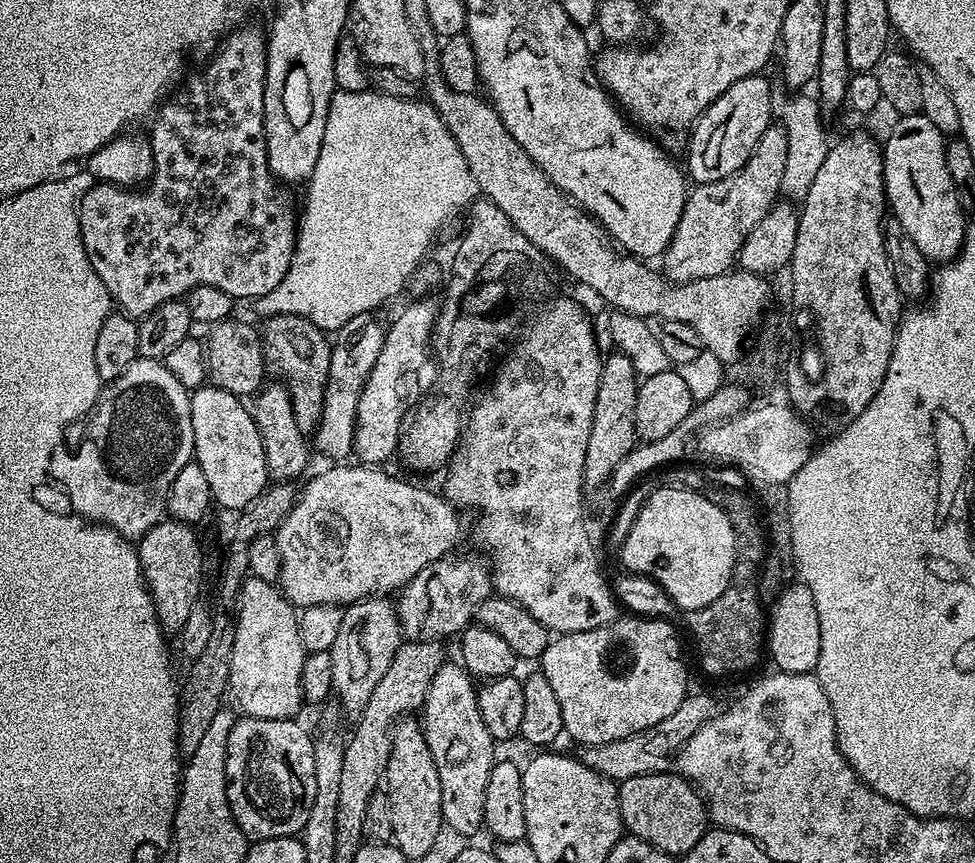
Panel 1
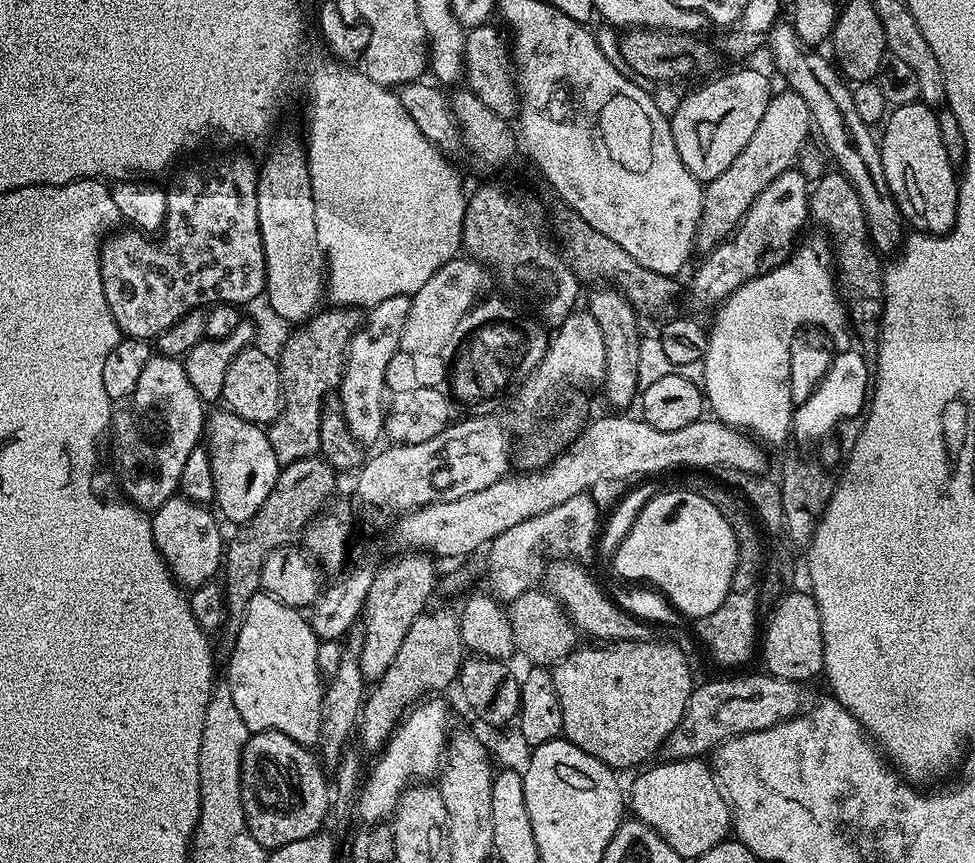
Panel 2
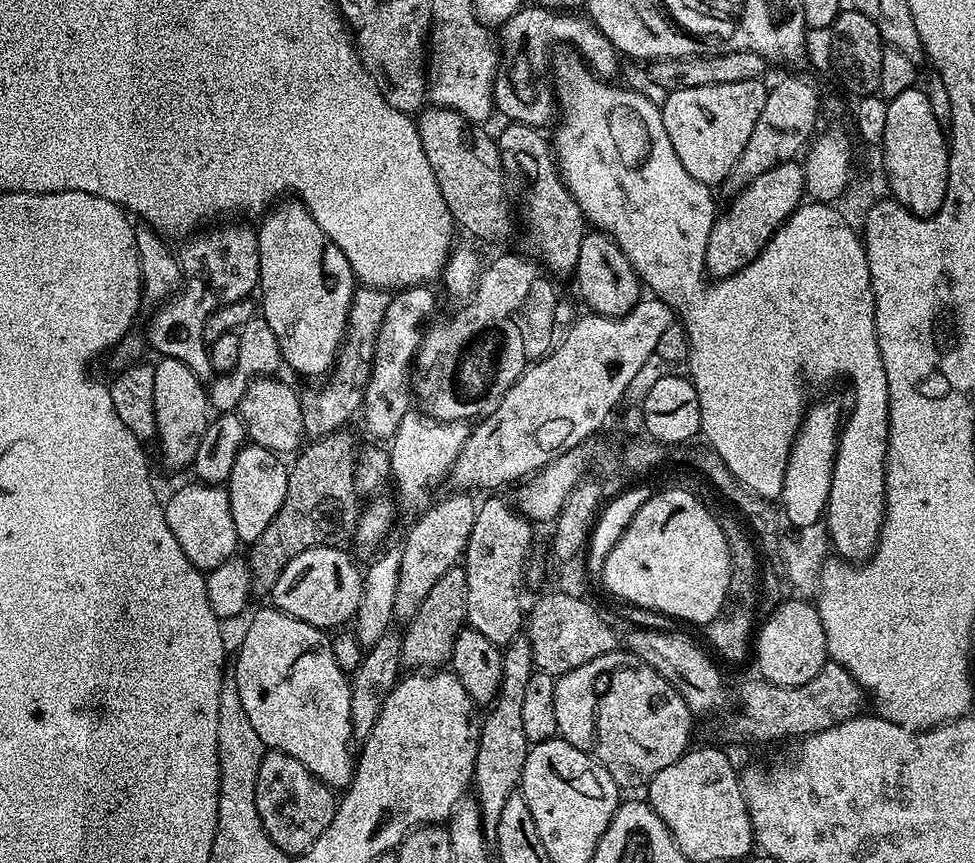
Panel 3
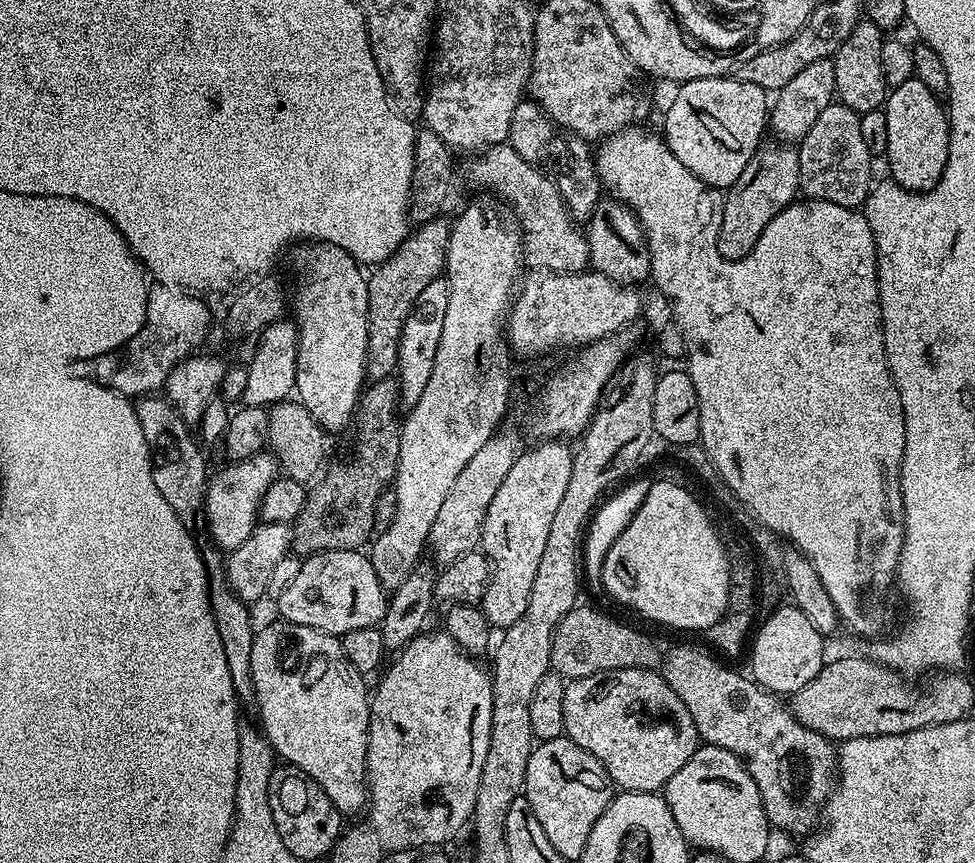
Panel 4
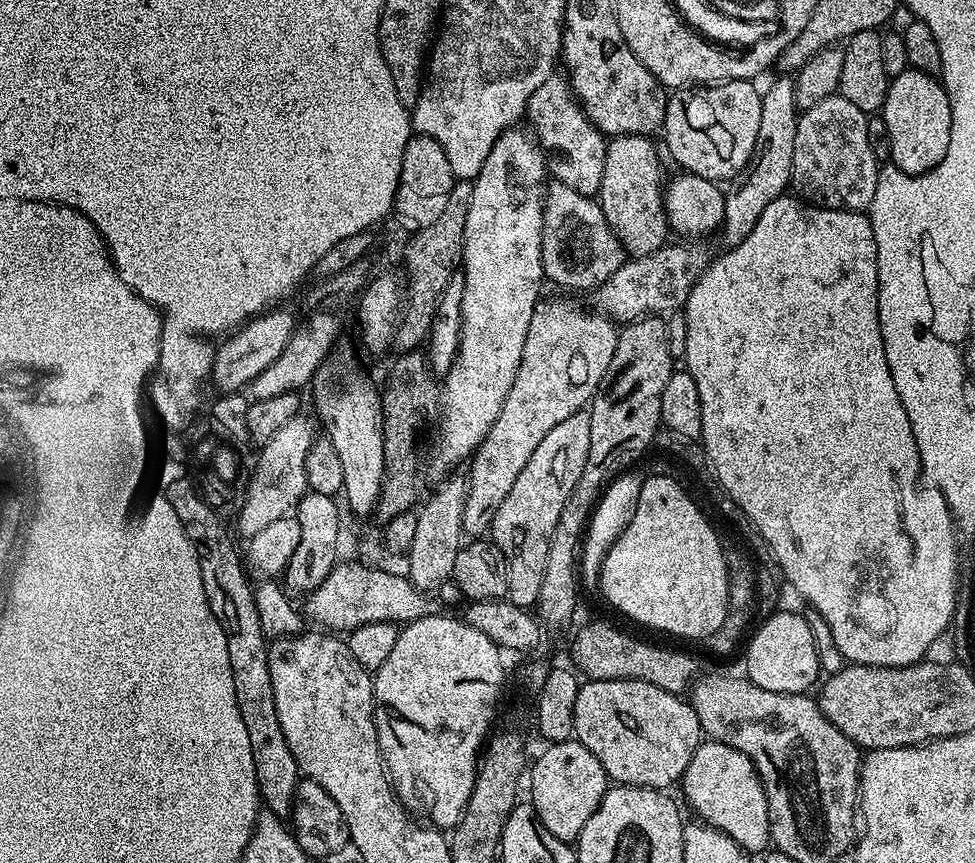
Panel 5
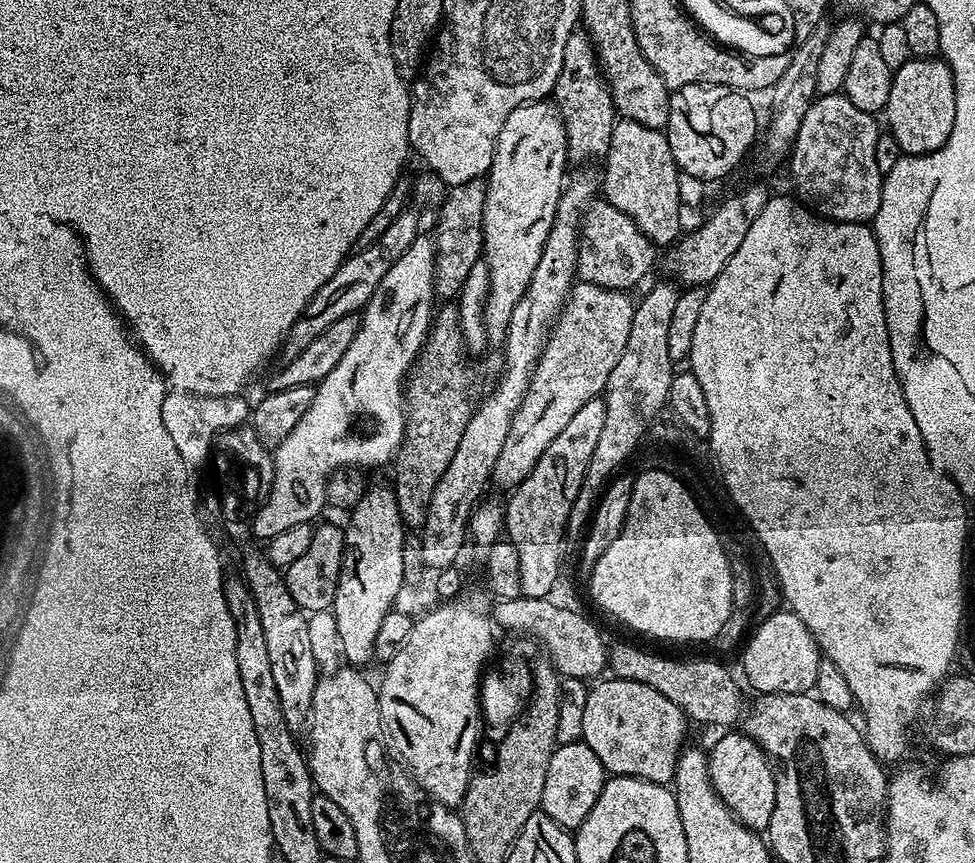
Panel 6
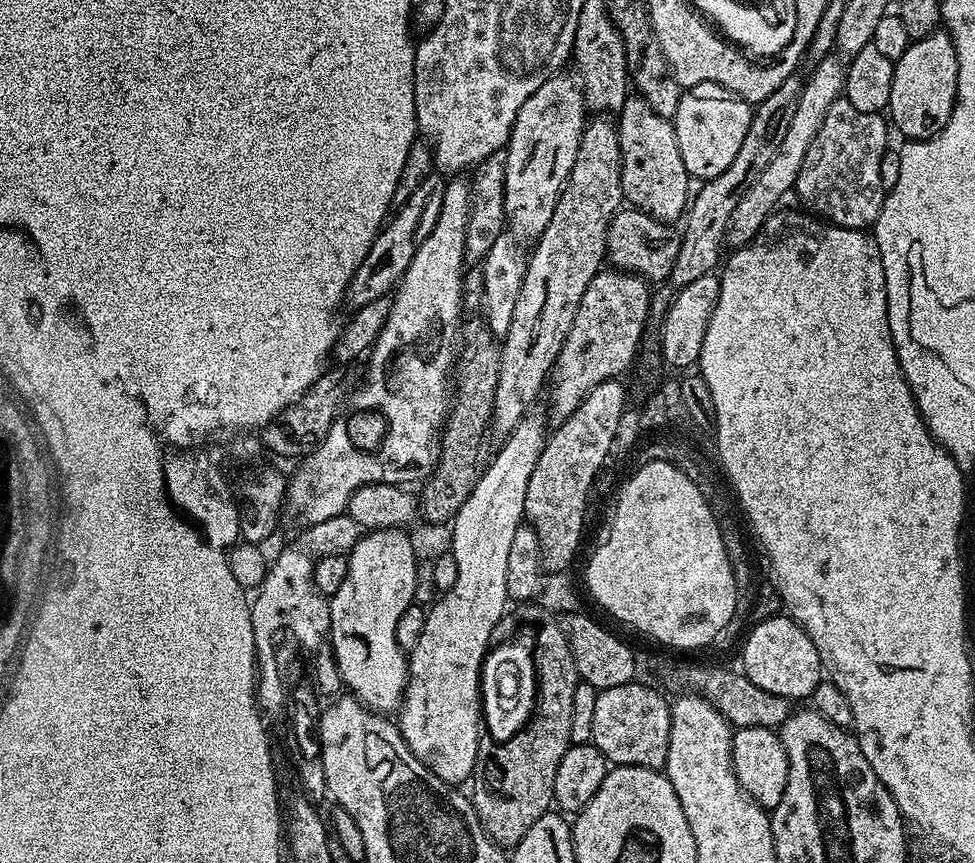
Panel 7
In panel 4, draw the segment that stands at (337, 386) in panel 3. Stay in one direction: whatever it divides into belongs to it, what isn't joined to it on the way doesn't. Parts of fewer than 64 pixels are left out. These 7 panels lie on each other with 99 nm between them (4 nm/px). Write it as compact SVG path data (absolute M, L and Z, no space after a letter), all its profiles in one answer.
M435 218L421 223L409 233L407 239L400 244L396 253L383 264L375 265L374 271L368 276L368 357L366 358L366 376L369 381L387 380L397 371L398 354L400 353L400 335L408 315L416 306L418 294L430 286L432 280L441 279L445 271L444 259L448 253L449 221Z

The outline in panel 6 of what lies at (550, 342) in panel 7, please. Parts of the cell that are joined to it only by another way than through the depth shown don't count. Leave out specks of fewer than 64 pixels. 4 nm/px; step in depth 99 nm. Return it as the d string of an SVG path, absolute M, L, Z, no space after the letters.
M584 166L576 173L573 171L560 193L554 226L546 238L546 246L542 246L542 258L538 258L538 266L534 266L534 278L530 278L526 294L518 306L514 306L514 314L510 314L510 326L502 341L504 373L496 389L481 404L479 401L470 422L466 422L462 442L458 442L458 450L454 450L454 458L450 458L450 466L446 466L446 474L442 474L430 498L426 522L422 526L424 537L418 540L429 570L450 568L457 563L456 555L464 548L464 536L466 540L473 511L481 503L484 487L489 487L498 454L502 454L502 442L506 442L506 434L510 434L510 422L518 406L522 406L522 398L526 398L532 372L546 346L548 334L568 301L572 285L577 283L576 263L582 239L582 221L602 188L601 177L597 173L595 176L592 170Z

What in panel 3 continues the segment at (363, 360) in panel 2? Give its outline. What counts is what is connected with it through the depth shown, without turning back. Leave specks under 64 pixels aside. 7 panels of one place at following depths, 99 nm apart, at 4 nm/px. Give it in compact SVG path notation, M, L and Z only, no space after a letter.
M417 286L397 291L386 306L386 318L376 339L376 353L372 359L372 373L364 388L362 417L368 432L384 442L398 430L398 422L410 411L410 369L413 367L416 352L424 340L432 315L436 312L436 296L431 287Z

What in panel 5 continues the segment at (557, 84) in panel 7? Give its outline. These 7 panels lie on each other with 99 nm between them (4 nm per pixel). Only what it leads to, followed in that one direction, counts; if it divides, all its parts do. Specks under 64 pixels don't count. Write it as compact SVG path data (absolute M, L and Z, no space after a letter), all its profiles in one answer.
M513 126L506 129L494 142L494 150L490 150L486 162L482 162L482 170L471 181L472 197L470 198L470 210L466 210L466 226L464 227L464 254L462 257L462 271L465 276L465 290L462 295L462 306L460 307L460 345L456 356L452 359L452 365L448 372L442 376L442 391L440 404L442 407L438 412L440 429L436 432L436 441L432 444L432 472L439 478L449 475L448 472L455 464L460 464L469 459L479 448L480 444L490 434L490 426L502 414L502 402L506 402L506 394L510 394L510 386L514 386L514 377L518 375L518 366L522 362L522 346L526 346L526 334L530 330L530 318L534 314L537 304L542 299L540 293L540 280L545 279L544 267L542 266L542 238L544 237L544 197L546 195L546 179L549 175L546 163L546 153L540 146L540 141L527 127Z

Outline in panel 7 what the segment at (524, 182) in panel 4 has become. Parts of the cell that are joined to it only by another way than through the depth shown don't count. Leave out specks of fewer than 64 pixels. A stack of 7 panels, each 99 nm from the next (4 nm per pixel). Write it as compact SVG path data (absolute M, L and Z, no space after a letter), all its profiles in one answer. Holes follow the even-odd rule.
M631 206L621 207L608 227L606 260L613 269L632 272L649 282L667 281L674 270L674 258L678 258L680 236L671 223L655 220L650 214ZM612 263L612 264L611 264Z

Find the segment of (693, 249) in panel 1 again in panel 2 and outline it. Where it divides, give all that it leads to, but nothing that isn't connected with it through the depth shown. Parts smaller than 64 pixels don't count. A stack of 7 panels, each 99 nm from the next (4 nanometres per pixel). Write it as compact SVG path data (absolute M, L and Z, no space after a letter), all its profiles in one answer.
M785 90L773 95L771 102L766 106L766 112L758 122L753 137L746 142L745 149L738 154L722 174L707 181L702 198L702 214L698 218L696 227L695 247L701 253L716 248L739 226L746 210L770 184L778 174L786 174L797 167L802 151L808 140L808 131L813 131L812 115L806 102L791 90Z

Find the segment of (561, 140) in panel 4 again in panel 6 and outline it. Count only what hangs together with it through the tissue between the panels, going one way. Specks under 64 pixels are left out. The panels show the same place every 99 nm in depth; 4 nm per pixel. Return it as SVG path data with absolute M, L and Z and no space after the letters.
M577 30L570 34L566 54L562 58L562 70L558 74L558 82L552 87L551 99L564 119L569 161L576 166L591 165L591 160L603 161L610 150L610 134L616 125L618 113L612 100L612 90L600 71L596 48L587 32Z

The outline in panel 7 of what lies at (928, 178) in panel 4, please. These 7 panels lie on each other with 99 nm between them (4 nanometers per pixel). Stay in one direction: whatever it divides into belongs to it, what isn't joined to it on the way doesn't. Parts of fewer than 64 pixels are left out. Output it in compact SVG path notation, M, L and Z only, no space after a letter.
M937 30L921 40L911 41L906 54L894 62L894 86L890 86L886 112L895 131L897 128L912 142L929 140L938 134L954 110L957 82L958 54L947 31Z

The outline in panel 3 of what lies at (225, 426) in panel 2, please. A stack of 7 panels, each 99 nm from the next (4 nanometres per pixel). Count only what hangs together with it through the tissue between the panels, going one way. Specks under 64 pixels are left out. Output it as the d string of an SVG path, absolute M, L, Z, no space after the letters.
M253 444L243 445L236 455L226 487L235 534L241 543L251 544L256 541L285 501L288 468L280 460L277 453Z

